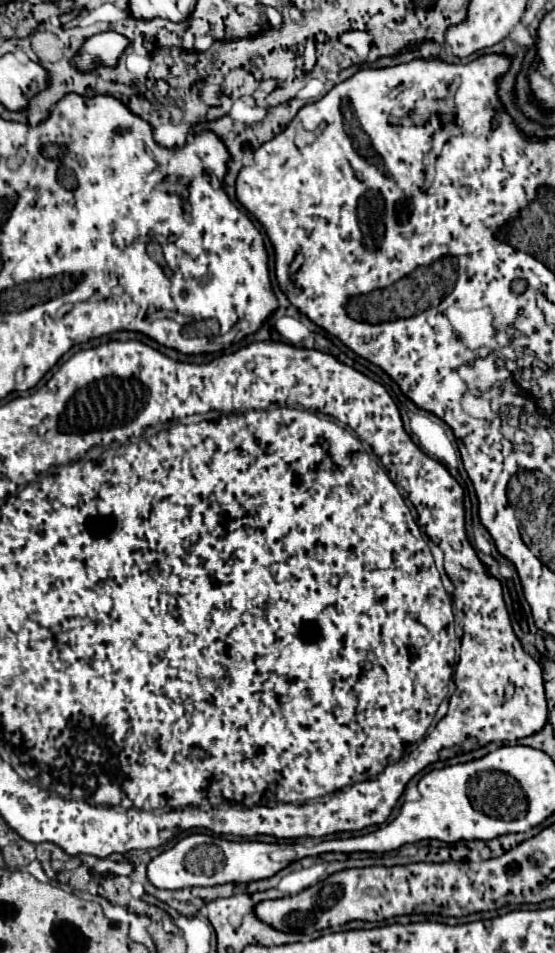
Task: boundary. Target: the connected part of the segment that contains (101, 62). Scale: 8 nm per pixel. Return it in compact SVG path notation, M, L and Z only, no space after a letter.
M104 31L86 39L80 51L72 57L72 63L78 71L90 73L98 67L116 67L124 49L128 47L128 39L116 31Z

